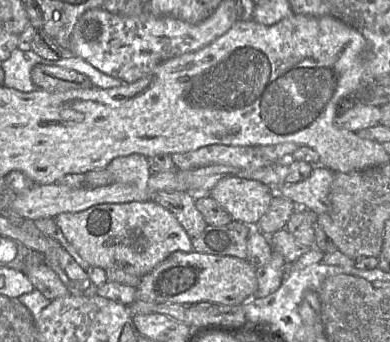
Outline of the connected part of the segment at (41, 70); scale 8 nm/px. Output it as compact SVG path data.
M35 65L31 71L31 78L39 89L46 91L62 91L93 86L86 75L55 65Z

